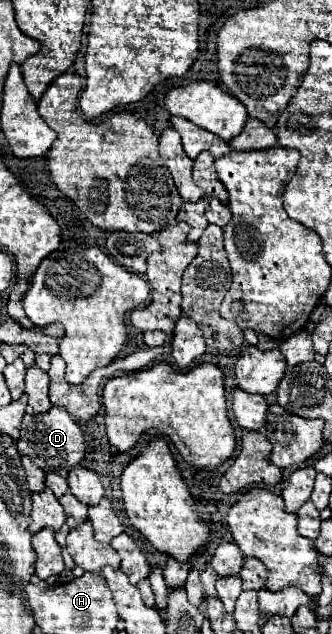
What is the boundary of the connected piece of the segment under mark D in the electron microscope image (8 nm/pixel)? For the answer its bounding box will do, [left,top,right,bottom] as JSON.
[16,407,84,477]

